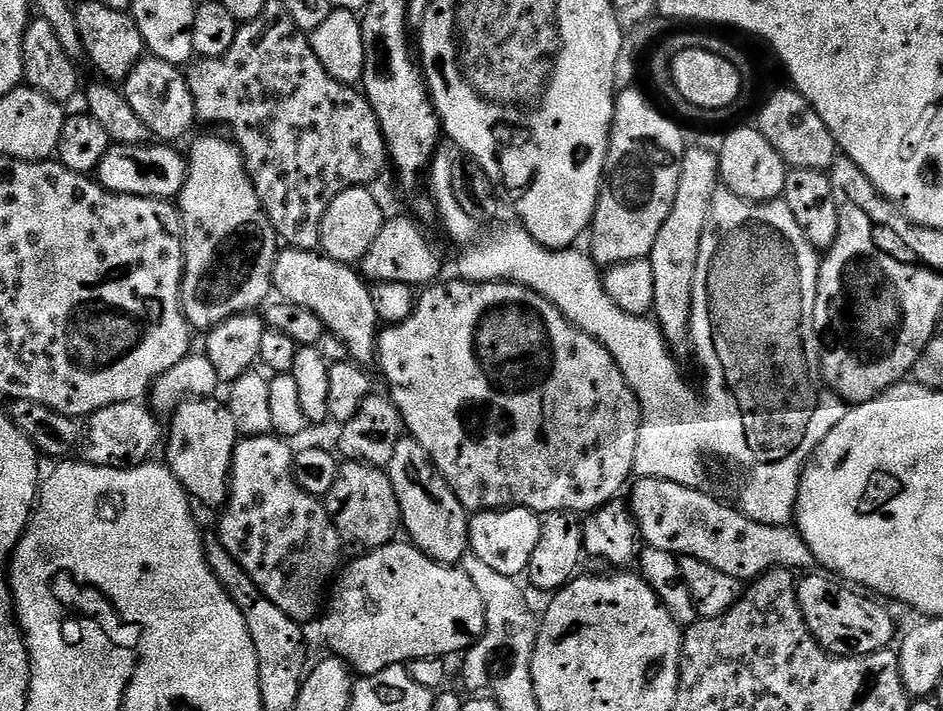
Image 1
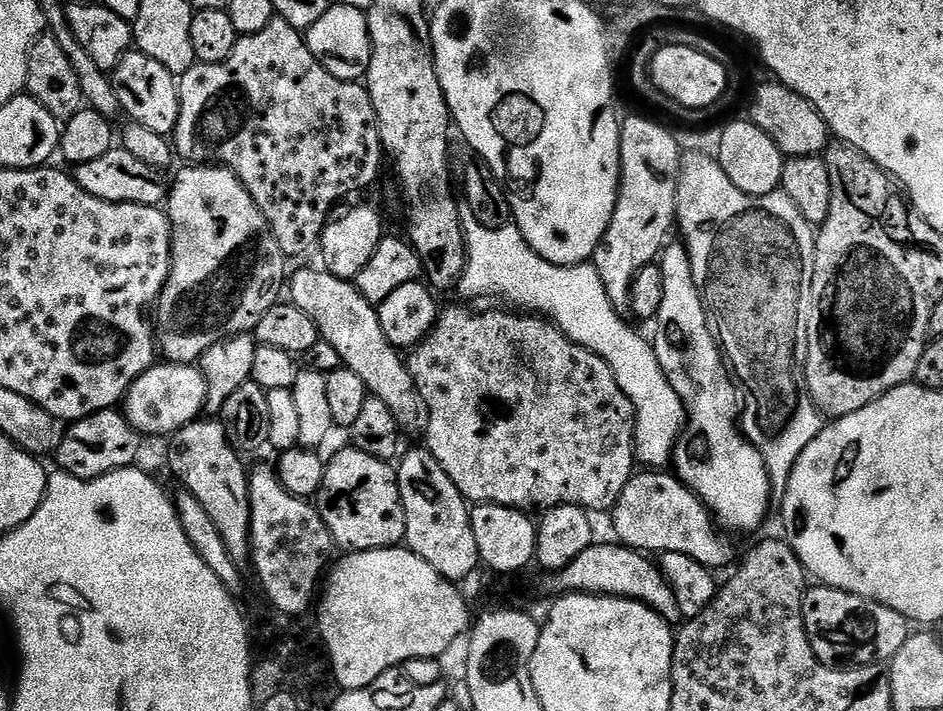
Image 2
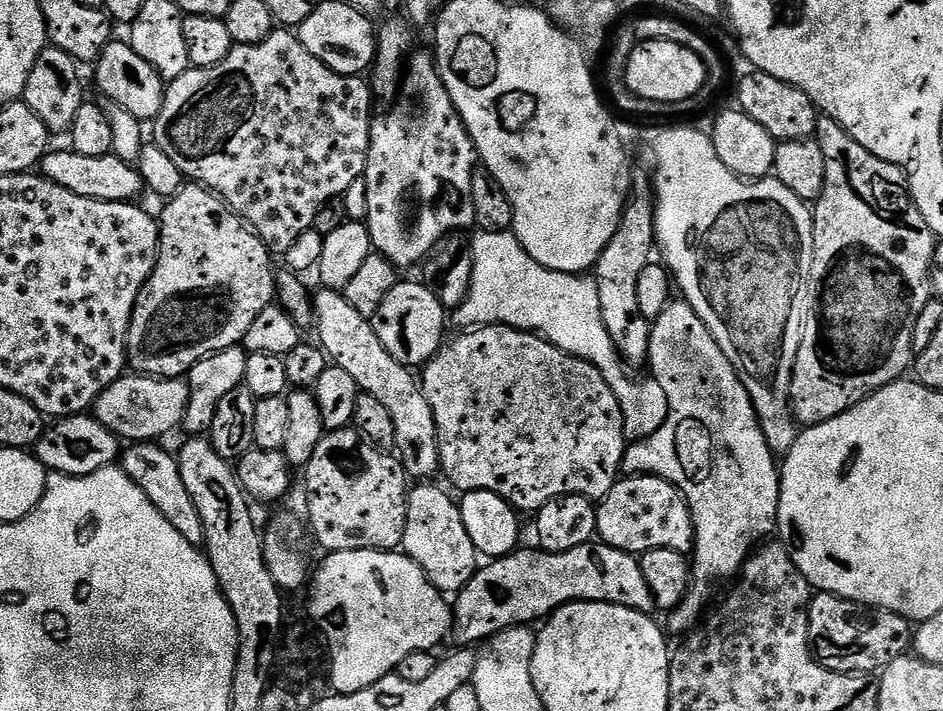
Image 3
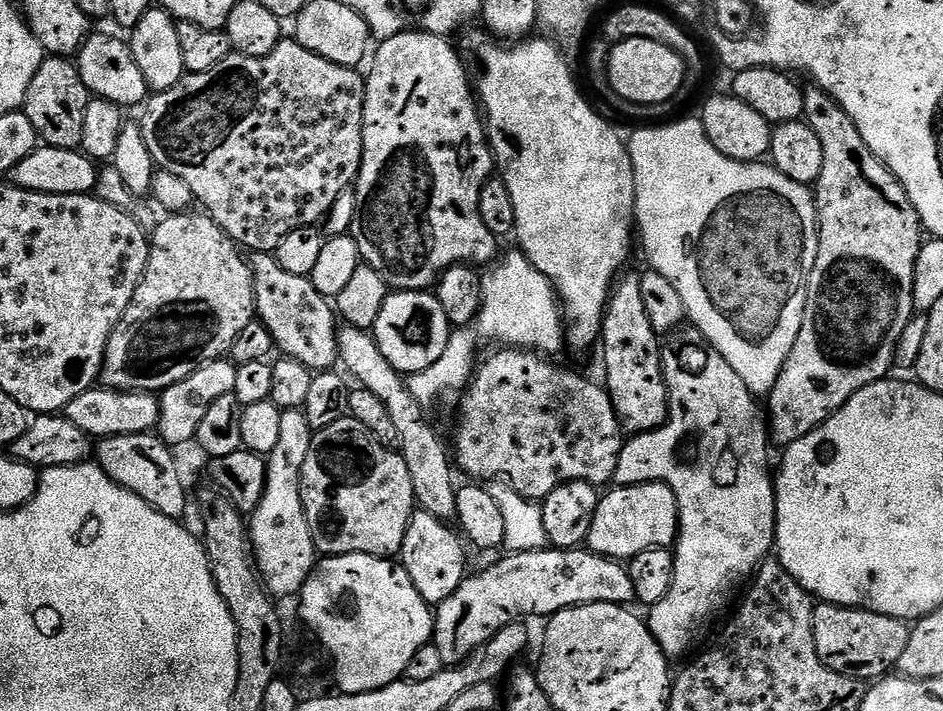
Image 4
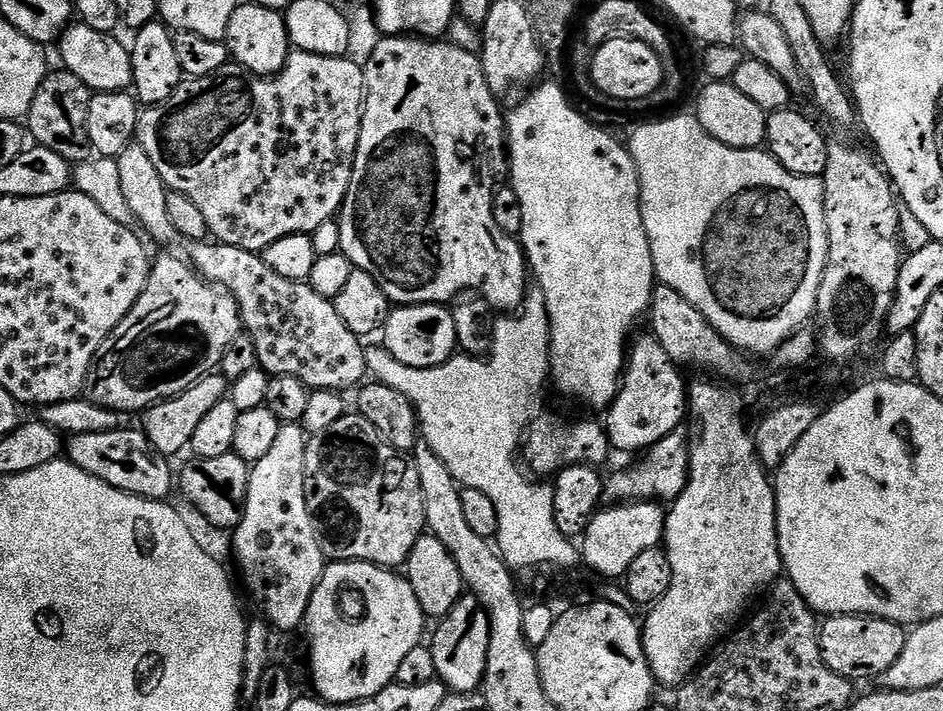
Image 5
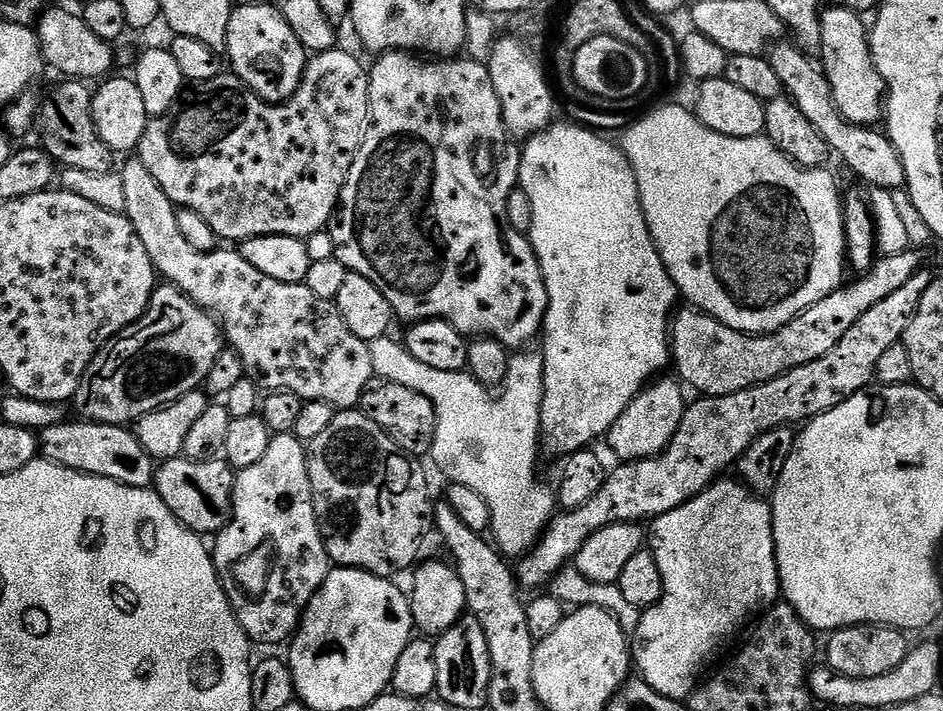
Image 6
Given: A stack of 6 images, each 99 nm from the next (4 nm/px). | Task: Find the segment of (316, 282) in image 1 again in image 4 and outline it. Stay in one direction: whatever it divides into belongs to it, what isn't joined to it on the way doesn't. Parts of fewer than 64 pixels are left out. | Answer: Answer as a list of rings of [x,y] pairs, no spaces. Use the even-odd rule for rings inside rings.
[[[347,326],[339,329],[340,358],[344,364],[343,371],[347,373],[359,387],[370,390],[377,398],[382,398],[386,410],[390,410],[390,418],[398,430],[398,451],[406,462],[406,470],[410,470],[410,482],[414,482],[414,494],[419,511],[434,514],[434,518],[445,522],[456,520],[456,494],[458,483],[452,477],[454,464],[450,459],[450,452],[444,449],[438,433],[432,429],[430,421],[424,417],[425,405],[419,404],[410,394],[405,377],[386,362],[385,356],[378,350],[376,337],[371,331]]]

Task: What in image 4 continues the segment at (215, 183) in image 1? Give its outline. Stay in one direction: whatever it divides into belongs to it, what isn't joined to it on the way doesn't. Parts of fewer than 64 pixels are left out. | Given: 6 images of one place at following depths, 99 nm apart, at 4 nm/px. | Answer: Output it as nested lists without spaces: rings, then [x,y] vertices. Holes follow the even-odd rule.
[[[189,210],[179,214],[168,214],[163,218],[165,220],[156,229],[151,229],[150,232],[151,251],[148,254],[148,265],[144,271],[144,279],[134,290],[134,298],[130,302],[130,306],[126,306],[126,314],[122,314],[110,342],[106,346],[104,368],[100,371],[100,380],[103,387],[113,388],[115,392],[150,392],[153,394],[163,392],[164,389],[190,378],[190,374],[194,374],[194,370],[198,370],[203,364],[227,357],[232,351],[234,338],[238,338],[238,334],[242,334],[244,327],[250,326],[250,322],[257,319],[256,277],[252,271],[251,263],[246,259],[245,253],[241,251],[238,245],[212,221],[212,217],[196,210]]]

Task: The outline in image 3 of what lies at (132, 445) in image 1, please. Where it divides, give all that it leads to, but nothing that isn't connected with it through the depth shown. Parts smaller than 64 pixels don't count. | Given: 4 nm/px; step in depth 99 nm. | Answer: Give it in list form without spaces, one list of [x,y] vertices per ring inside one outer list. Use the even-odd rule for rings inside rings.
[[[95,415],[66,416],[57,419],[53,424],[56,425],[53,428],[51,425],[34,446],[36,459],[42,461],[49,473],[61,476],[93,476],[103,468],[113,467],[121,459],[120,437],[106,430],[106,426],[102,426],[102,422],[98,422]]]

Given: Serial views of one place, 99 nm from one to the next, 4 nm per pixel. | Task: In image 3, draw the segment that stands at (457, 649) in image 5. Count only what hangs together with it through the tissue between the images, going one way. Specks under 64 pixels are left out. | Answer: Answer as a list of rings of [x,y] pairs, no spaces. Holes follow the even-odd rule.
[[[603,542],[584,544],[581,548],[569,552],[535,551],[517,550],[509,556],[502,556],[499,560],[485,563],[485,568],[483,565],[472,577],[471,582],[455,597],[451,631],[461,640],[461,645],[476,646],[479,640],[487,642],[508,628],[531,625],[533,623],[531,620],[543,621],[563,604],[591,602],[617,604],[635,612],[649,614],[657,611],[654,598],[650,594],[650,586],[646,586],[646,577],[640,569],[639,559],[633,553],[611,548],[609,544]]]

